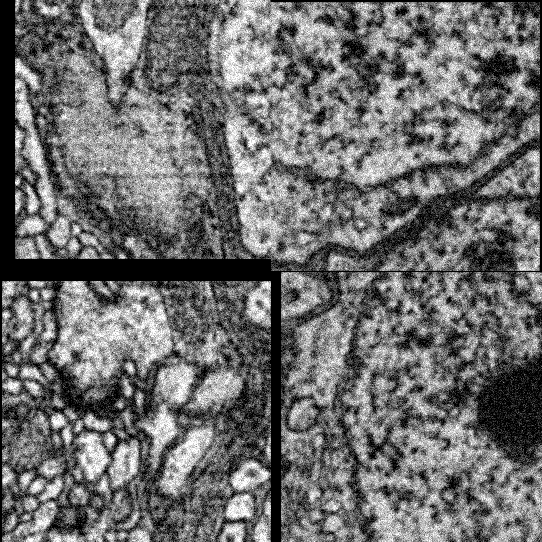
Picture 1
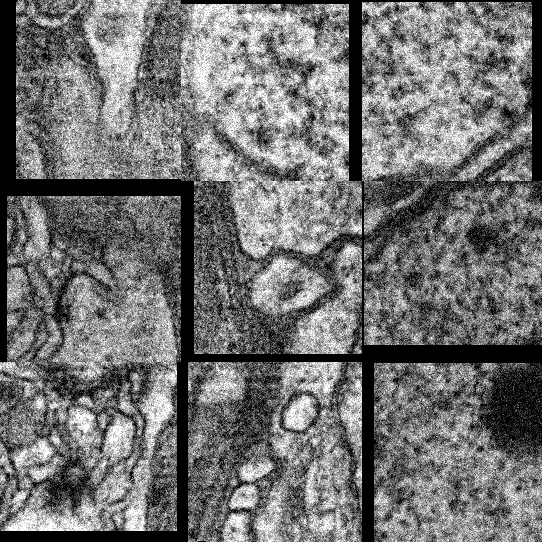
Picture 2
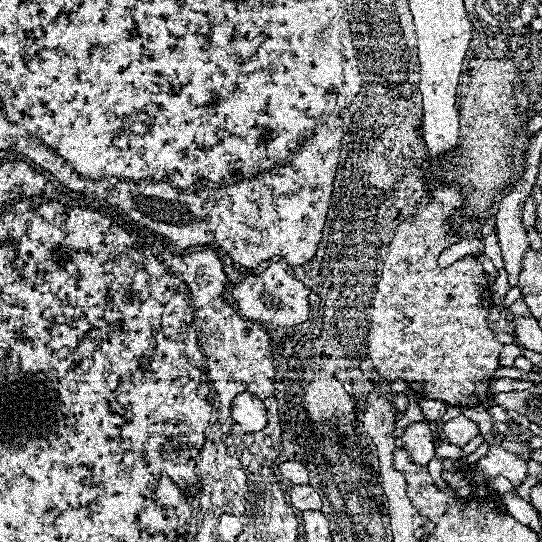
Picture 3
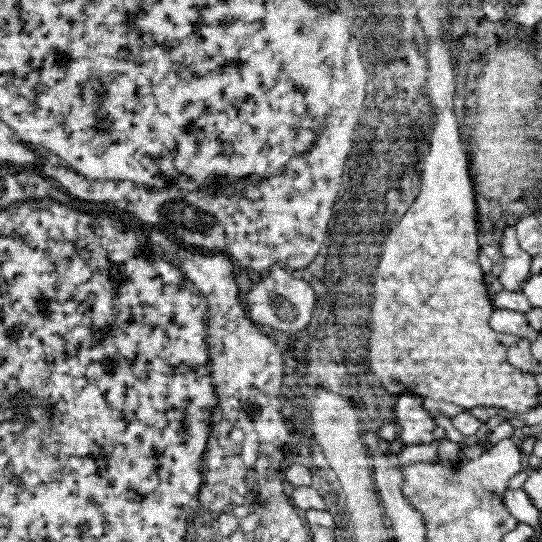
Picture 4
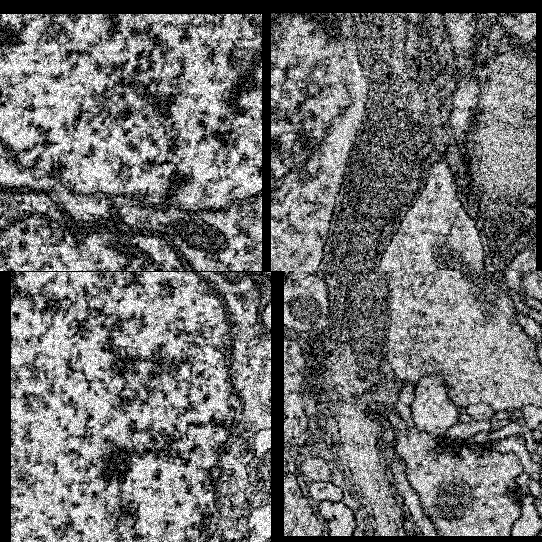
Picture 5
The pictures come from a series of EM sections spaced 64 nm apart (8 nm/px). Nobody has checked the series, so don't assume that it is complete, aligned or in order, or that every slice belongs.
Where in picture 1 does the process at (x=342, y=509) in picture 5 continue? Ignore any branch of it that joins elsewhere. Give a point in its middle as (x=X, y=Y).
(x=231, y=540)

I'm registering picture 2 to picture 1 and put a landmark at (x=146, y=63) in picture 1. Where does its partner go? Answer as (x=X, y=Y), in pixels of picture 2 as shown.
(x=146, y=74)

